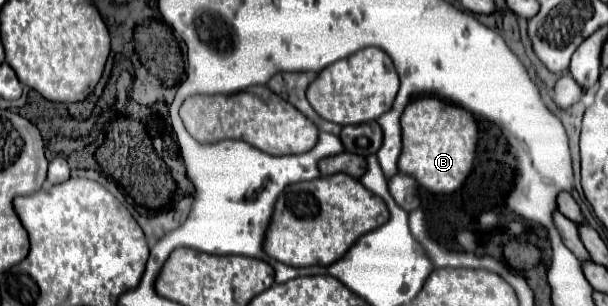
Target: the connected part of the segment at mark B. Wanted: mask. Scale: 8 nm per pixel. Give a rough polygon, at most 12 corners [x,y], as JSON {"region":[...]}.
{"region":[[438,97],[402,115],[398,167],[432,193],[468,177],[478,123]]}

